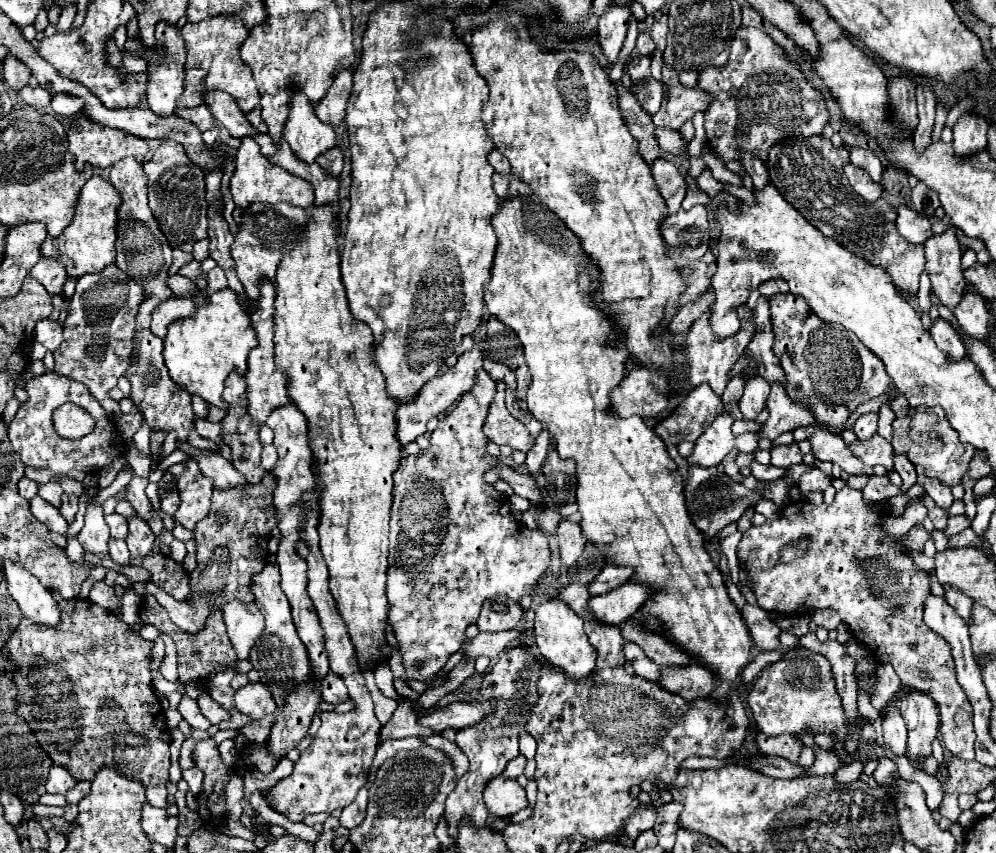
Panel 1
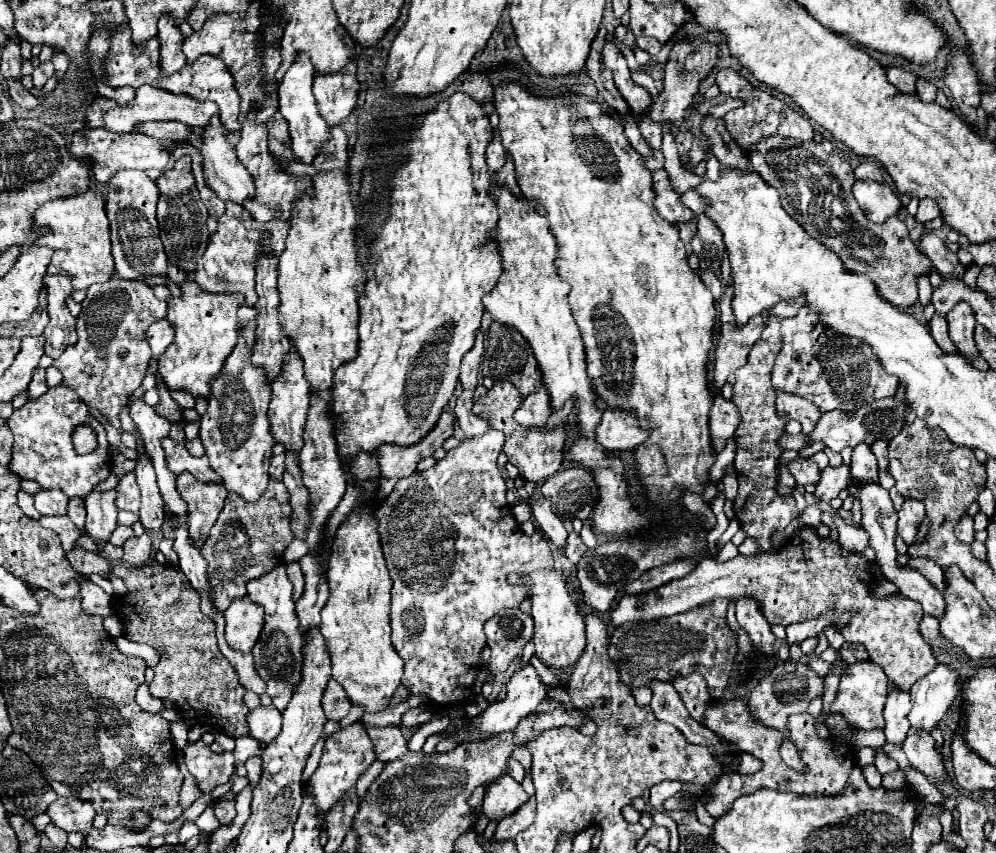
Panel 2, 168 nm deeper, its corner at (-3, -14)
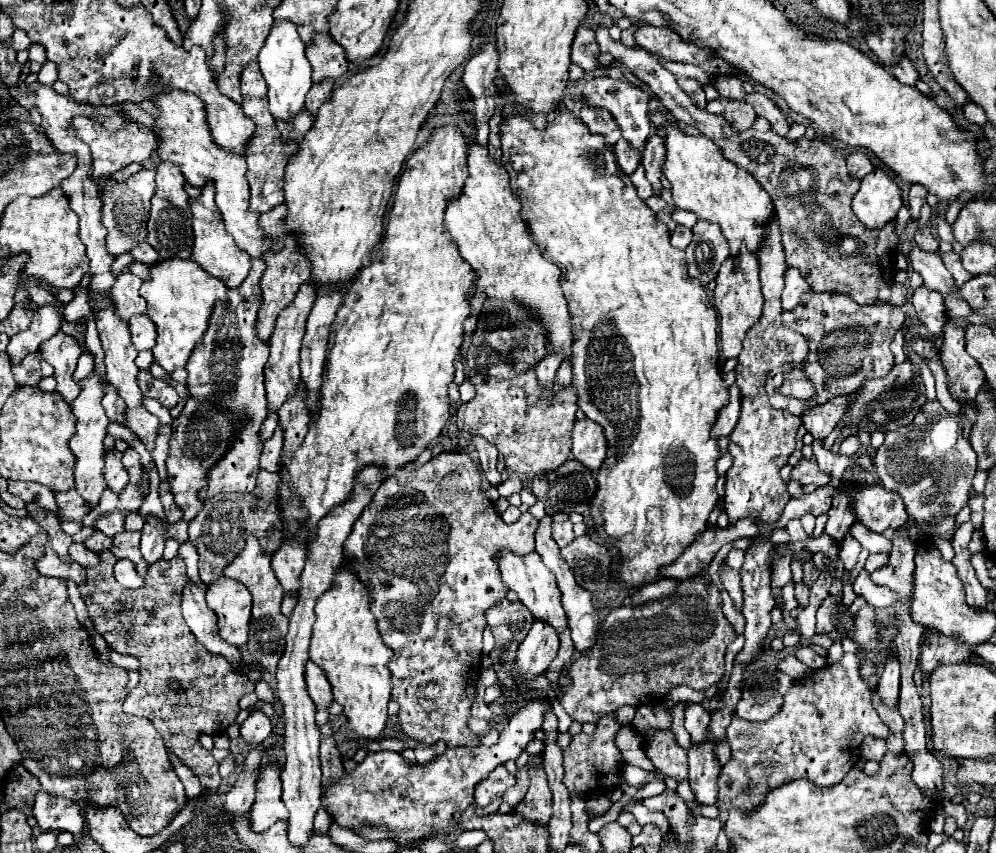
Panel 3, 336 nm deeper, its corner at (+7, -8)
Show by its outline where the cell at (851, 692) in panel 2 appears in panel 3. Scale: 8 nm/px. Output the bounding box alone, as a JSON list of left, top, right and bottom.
[717,654,889,812]

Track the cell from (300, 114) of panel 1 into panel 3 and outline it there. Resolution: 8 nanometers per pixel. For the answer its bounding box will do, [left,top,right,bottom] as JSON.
[259,20,313,122]

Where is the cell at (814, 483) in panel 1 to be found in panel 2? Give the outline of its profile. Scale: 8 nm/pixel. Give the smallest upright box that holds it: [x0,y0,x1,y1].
[815,464,849,502]

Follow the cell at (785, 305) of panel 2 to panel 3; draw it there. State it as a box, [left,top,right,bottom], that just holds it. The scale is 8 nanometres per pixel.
[781,268,809,310]

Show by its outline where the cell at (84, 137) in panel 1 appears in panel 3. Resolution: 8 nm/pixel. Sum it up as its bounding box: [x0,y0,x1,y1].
[72,116,157,178]

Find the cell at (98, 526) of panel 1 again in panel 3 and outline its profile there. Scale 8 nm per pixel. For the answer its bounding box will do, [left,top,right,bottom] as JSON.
[69,374,109,510]

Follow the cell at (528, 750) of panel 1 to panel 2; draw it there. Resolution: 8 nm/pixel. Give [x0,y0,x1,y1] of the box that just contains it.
[469,662,547,734]

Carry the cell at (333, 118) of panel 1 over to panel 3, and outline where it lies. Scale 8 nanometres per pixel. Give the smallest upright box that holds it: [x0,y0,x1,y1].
[307,34,347,84]

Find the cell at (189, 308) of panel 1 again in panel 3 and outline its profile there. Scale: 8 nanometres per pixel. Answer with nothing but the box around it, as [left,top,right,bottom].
[129,314,157,352]

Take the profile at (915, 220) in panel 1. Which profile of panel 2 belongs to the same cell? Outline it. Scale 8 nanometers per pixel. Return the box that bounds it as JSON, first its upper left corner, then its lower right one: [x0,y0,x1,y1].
[917,232,965,278]

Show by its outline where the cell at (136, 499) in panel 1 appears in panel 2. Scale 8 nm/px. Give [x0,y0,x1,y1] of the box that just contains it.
[117,472,141,512]

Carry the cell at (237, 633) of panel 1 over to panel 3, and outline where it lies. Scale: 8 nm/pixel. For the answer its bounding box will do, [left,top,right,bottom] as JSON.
[207,576,251,646]

